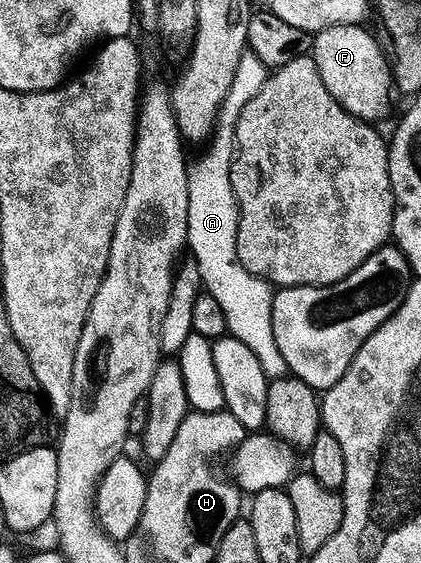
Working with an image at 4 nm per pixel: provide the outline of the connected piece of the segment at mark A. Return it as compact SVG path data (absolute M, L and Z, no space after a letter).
M252 50L243 51L241 60L237 60L237 76L233 76L233 84L225 96L225 100L219 109L219 115L215 117L215 129L209 135L206 143L207 151L199 159L190 163L187 171L187 183L189 184L189 216L187 217L187 245L186 249L191 250L190 257L197 264L203 281L202 289L221 304L225 312L228 331L241 344L249 344L249 349L257 360L261 360L261 368L267 374L268 379L281 378L288 373L285 364L285 356L277 348L277 340L273 340L273 320L271 319L271 296L273 287L270 282L258 278L253 272L249 272L241 264L237 256L237 228L239 227L239 205L235 199L235 193L231 187L231 160L235 157L235 125L239 119L241 108L266 84L269 77L269 68L257 60Z

